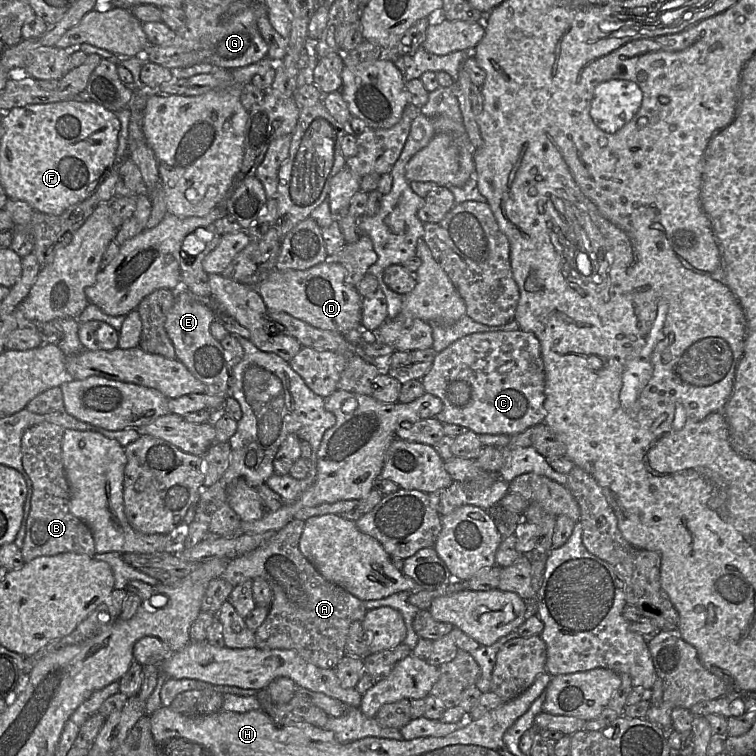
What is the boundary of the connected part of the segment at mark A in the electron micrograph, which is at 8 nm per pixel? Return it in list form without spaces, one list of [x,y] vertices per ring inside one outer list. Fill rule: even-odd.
[[[293,519],[267,542],[254,551],[230,561],[221,578],[237,586],[247,580],[263,578],[273,591],[273,601],[268,616],[255,631],[256,647],[261,649],[289,649],[296,651],[307,662],[317,667],[332,669],[345,656],[345,644],[349,627],[354,621],[363,620],[366,612],[364,601],[344,588],[323,578],[299,549],[299,541],[305,521]]]

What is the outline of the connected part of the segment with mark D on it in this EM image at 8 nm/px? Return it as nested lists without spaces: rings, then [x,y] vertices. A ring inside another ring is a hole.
[[[326,260],[307,270],[272,270],[261,277],[258,293],[270,311],[285,312],[313,327],[345,334],[363,328],[362,297],[345,281],[346,270],[336,261]]]

